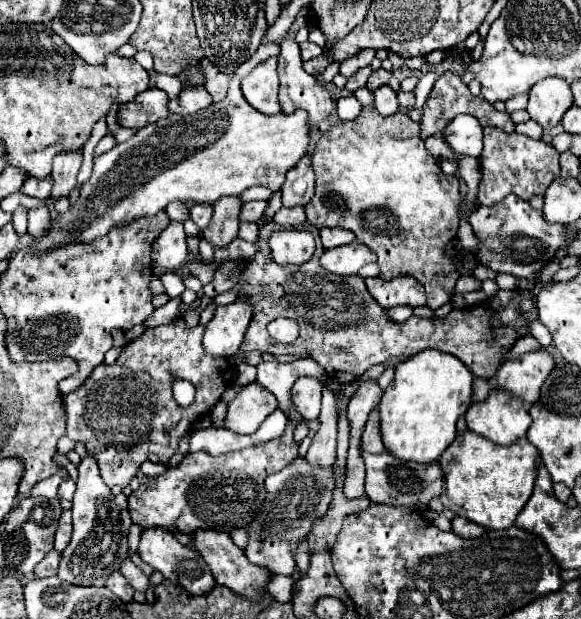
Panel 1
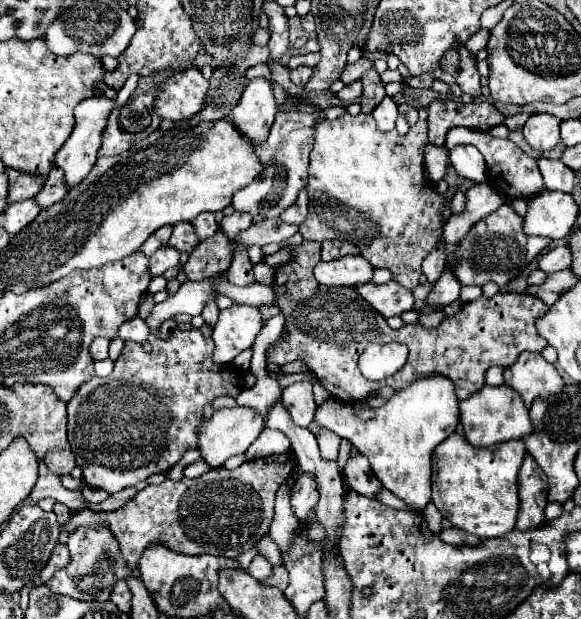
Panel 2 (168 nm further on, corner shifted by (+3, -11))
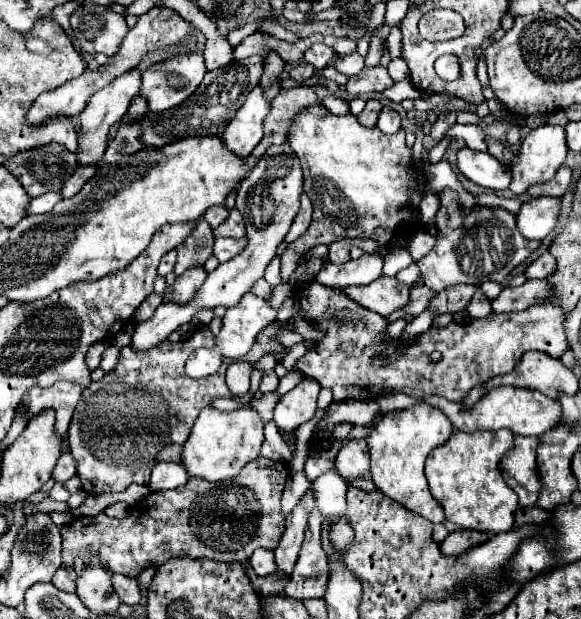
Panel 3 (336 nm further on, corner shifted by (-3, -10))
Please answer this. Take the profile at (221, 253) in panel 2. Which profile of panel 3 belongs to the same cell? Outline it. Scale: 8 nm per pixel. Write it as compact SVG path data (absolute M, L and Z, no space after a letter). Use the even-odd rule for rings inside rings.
M190 268L182 276L178 276L176 282L172 284L172 294L170 294L168 302L186 304L188 300L194 298L194 294L200 290L200 286L204 284L204 280L206 280L204 268Z

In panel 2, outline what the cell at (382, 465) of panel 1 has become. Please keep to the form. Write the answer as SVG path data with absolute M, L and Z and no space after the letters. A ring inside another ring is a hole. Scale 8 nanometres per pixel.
M364 455L350 457L342 475L350 483L350 487L354 491L358 491L360 495L364 495L364 497L374 499L384 489L382 483L378 483L378 477L372 475L370 463L368 463L368 459Z

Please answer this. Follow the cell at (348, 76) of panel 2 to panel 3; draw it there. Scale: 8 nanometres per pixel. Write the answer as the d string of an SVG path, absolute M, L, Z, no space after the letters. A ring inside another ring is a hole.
M352 52L352 54L338 54L336 56L336 62L334 62L334 68L344 74L344 76L356 76L362 68L364 68L364 58L358 54L358 52Z

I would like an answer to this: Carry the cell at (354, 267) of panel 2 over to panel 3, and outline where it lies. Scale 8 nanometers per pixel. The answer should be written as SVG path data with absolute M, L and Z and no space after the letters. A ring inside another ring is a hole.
M364 254L358 260L348 260L346 264L328 264L316 276L316 282L322 286L344 290L348 286L364 286L382 276L382 256L380 254Z

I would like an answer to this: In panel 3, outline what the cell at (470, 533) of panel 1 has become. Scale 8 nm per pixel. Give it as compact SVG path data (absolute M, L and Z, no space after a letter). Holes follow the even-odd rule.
M454 530L446 536L446 540L440 544L440 552L444 556L460 556L468 548L480 546L488 540L488 534L478 534L476 530Z

